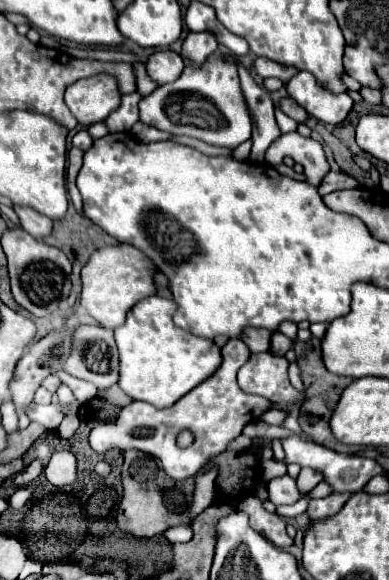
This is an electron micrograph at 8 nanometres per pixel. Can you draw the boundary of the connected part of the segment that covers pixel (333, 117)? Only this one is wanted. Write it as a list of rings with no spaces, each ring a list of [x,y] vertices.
[[[298,71],[286,83],[286,91],[312,117],[316,117],[318,121],[324,121],[324,123],[332,123],[332,125],[342,123],[354,103],[346,93],[334,95],[334,93],[322,89],[316,83],[314,75],[308,71]]]

